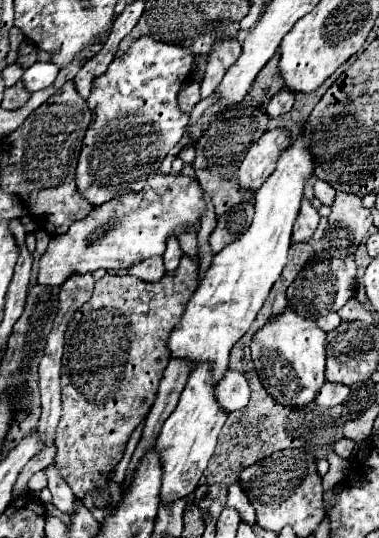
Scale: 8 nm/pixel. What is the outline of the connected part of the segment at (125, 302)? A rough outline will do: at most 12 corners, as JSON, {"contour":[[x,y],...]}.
{"contour":[[199,262],[107,274],[67,324],[57,468],[103,484],[155,402]]}

